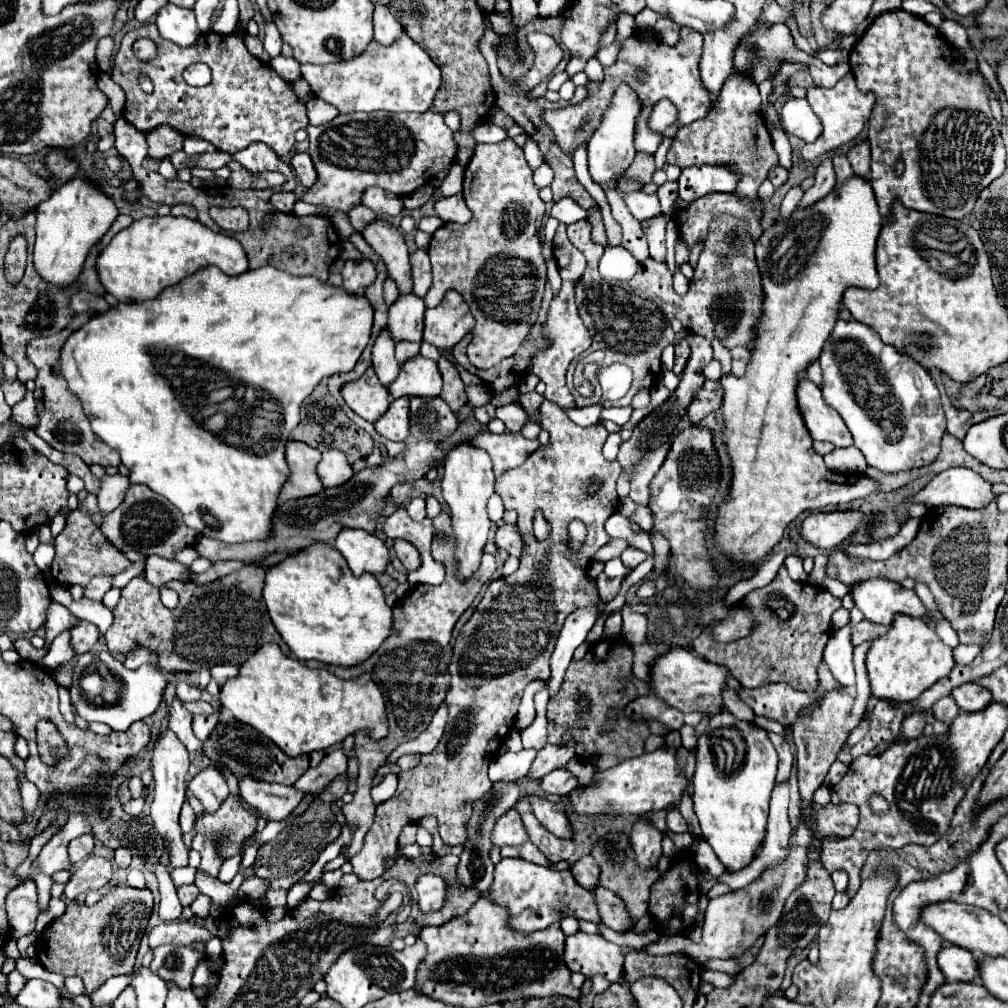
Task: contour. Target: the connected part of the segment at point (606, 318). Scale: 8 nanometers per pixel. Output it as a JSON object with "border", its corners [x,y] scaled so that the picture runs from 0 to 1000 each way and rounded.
{"border":[[[583,217],[571,219],[563,225],[563,229],[565,239],[573,247],[577,247],[583,259],[583,265],[571,283],[573,311],[579,318],[591,318],[591,344],[603,346],[603,362],[619,360],[629,368],[629,378],[623,392],[617,398],[599,400],[599,404],[621,402],[621,398],[627,398],[629,390],[633,390],[635,386],[647,386],[647,382],[651,382],[657,372],[655,352],[659,344],[669,338],[667,316],[671,314],[673,303],[669,303],[671,291],[667,287],[663,263],[651,261],[647,255],[643,255],[639,261],[635,261],[633,271],[627,279],[599,279],[593,273],[593,259],[599,251],[599,245],[587,239],[587,223],[583,221]]]}

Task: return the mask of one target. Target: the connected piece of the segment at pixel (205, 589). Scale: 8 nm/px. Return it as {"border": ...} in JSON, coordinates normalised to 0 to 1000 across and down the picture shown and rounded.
{"border":[[[242,561],[238,566],[214,574],[208,580],[169,576],[167,582],[179,590],[179,598],[175,604],[165,604],[159,596],[157,582],[149,580],[143,568],[139,568],[121,582],[121,592],[113,602],[113,618],[103,630],[105,640],[109,646],[125,648],[137,638],[157,648],[159,662],[163,666],[192,668],[216,658],[240,660],[266,636],[276,638],[280,648],[288,650],[290,646],[268,616],[260,594],[260,580],[262,564],[254,564],[252,561]]]}

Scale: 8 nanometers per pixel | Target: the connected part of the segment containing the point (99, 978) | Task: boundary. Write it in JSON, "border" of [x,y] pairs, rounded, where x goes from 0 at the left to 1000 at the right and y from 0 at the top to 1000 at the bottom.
{"border":[[[127,878],[111,880],[93,900],[67,896],[65,906],[38,928],[36,949],[48,963],[71,963],[73,967],[79,967],[89,985],[105,971],[133,961],[133,951],[149,906],[151,884]]]}

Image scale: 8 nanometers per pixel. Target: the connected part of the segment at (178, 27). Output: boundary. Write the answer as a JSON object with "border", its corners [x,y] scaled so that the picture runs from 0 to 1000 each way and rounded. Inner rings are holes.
{"border":[[[167,3],[165,7],[161,7],[157,11],[155,25],[157,25],[157,31],[163,39],[167,39],[179,47],[192,45],[200,35],[200,31],[196,29],[192,11],[175,7],[171,3]]]}

